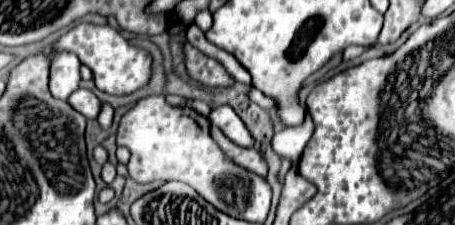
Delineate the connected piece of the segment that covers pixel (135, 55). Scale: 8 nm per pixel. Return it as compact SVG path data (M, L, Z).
M80 23L78 27L72 27L68 33L64 33L56 41L58 49L72 51L80 57L80 61L92 69L96 87L112 93L112 95L126 95L142 85L148 83L150 79L150 55L144 49L138 49L130 45L116 29L110 25L92 25L92 23Z

